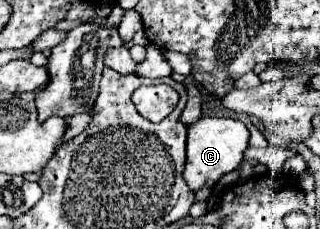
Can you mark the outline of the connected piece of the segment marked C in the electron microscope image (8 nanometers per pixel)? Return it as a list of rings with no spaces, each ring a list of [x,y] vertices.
[[[201,117],[197,123],[189,125],[187,131],[187,163],[183,169],[183,179],[193,193],[203,187],[211,189],[223,175],[235,171],[241,165],[249,141],[249,129],[243,121],[227,117]]]

